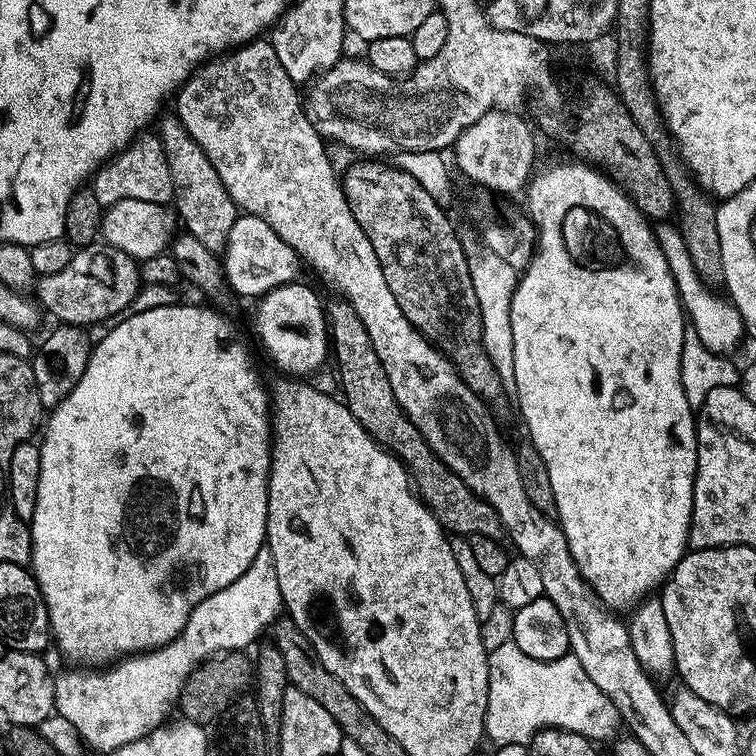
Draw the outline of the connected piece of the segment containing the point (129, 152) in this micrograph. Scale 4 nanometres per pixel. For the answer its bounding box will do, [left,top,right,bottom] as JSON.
[90,134,172,209]

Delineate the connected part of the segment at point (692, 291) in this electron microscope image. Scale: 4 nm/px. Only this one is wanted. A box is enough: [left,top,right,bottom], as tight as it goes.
[654,222,746,356]

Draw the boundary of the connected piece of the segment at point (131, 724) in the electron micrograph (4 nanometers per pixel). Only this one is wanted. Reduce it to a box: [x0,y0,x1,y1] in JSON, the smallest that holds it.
[56,546,282,754]

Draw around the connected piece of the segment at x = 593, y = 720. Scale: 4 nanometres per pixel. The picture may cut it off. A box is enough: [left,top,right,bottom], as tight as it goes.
[484,640,622,746]

